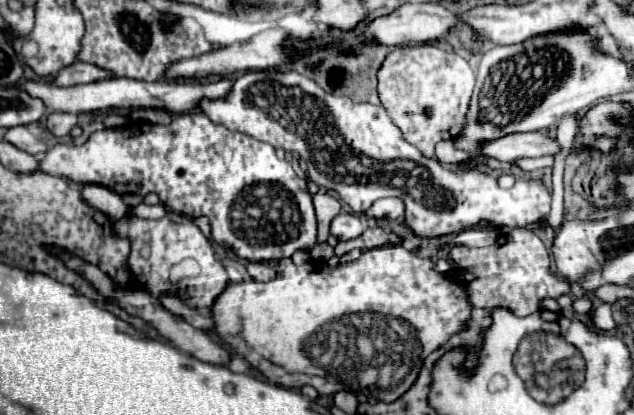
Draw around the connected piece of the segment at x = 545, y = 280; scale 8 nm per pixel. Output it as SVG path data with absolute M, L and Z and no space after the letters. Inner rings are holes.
M511 229L507 233L501 233L495 245L483 247L483 249L469 249L469 247L457 245L451 251L451 261L477 275L477 279L471 281L467 287L469 301L473 307L483 307L487 311L493 311L495 307L507 307L509 311L515 311L515 315L527 317L527 315L539 311L539 303L545 297L557 299L557 297L569 293L569 283L563 283L559 275L549 271L549 253L547 253L543 241L531 229Z

